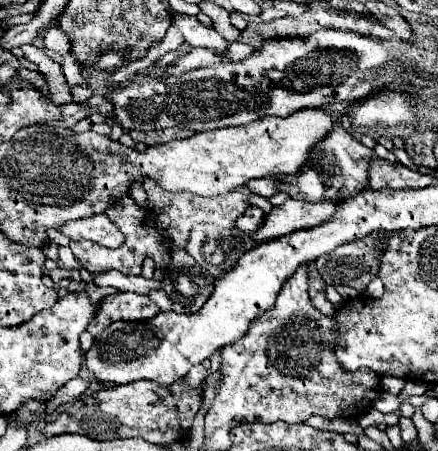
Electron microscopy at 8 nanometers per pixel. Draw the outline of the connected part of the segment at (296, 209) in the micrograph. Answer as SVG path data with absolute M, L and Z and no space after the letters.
M289 198L285 204L275 206L265 216L265 224L253 234L253 240L267 242L277 236L291 234L295 230L307 230L319 226L321 222L333 218L341 202L345 202L345 198L337 198L337 202L301 202Z

